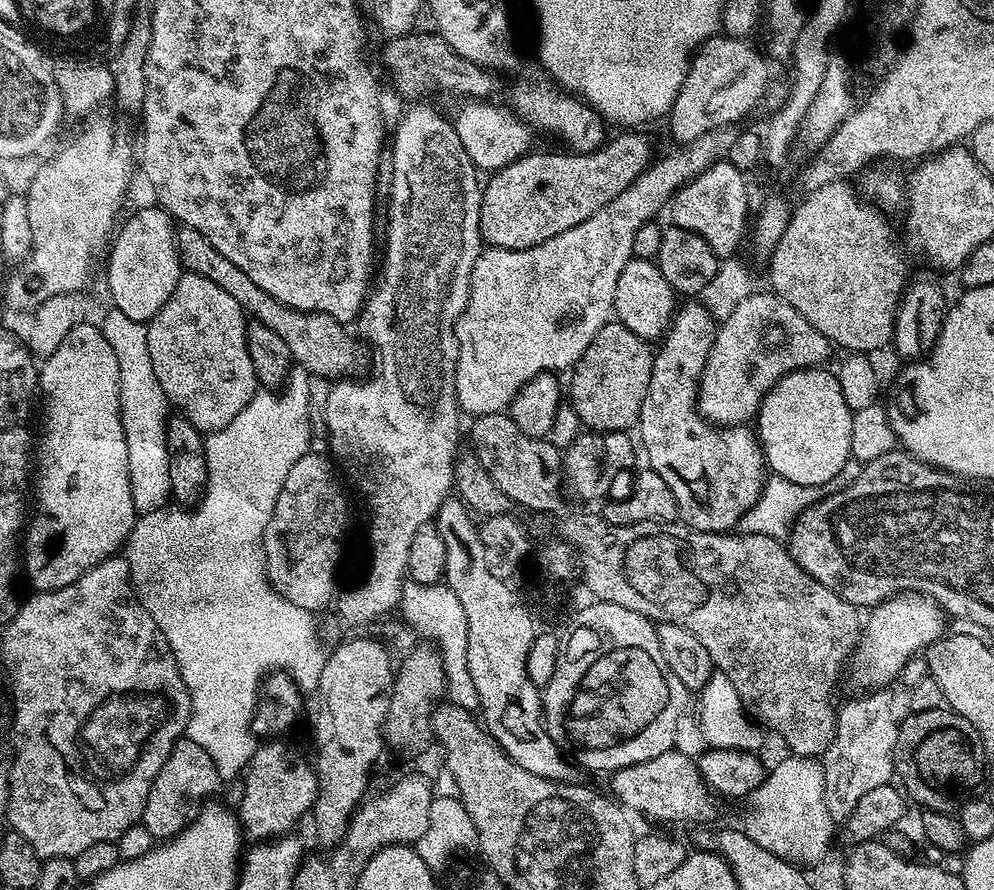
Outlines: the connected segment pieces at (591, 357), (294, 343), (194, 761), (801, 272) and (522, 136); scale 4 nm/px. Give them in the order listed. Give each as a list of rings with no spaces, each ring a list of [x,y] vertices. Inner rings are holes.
[[[609,322],[594,334],[594,342],[586,346],[582,358],[571,369],[572,385],[566,388],[567,395],[572,395],[570,405],[585,429],[607,434],[628,432],[639,425],[642,402],[650,386],[653,355],[653,345],[622,323]]]
[[[177,227],[176,249],[181,265],[187,271],[202,274],[202,278],[210,278],[210,282],[222,286],[222,290],[226,290],[226,294],[230,294],[230,298],[234,298],[234,302],[238,302],[238,306],[242,306],[255,323],[270,326],[270,330],[274,330],[274,334],[279,334],[282,342],[286,342],[293,361],[313,377],[348,378],[353,375],[352,368],[363,366],[364,352],[356,345],[357,337],[352,337],[341,321],[330,318],[324,312],[299,312],[280,304],[278,298],[270,298],[270,294],[254,286],[250,277],[243,270],[238,270],[230,258],[214,250],[206,234],[198,234],[196,228]]]
[[[187,738],[177,740],[174,750],[170,750],[170,758],[162,762],[162,770],[158,770],[154,786],[150,786],[142,821],[144,828],[150,830],[153,841],[171,840],[187,824],[192,823],[205,801],[215,797],[212,795],[220,787],[222,781],[218,770],[214,770],[214,762],[210,762],[210,754],[206,754],[206,750],[198,746],[198,742]]]
[[[835,180],[826,186],[818,186],[818,190],[807,193],[803,197],[805,200],[792,208],[792,217],[786,226],[786,234],[782,234],[778,246],[772,252],[772,259],[767,261],[766,268],[768,268],[769,278],[772,279],[771,291],[781,296],[790,306],[794,306],[794,310],[798,310],[798,314],[802,314],[802,318],[806,318],[806,322],[810,322],[810,326],[814,326],[814,330],[818,330],[818,334],[822,334],[828,340],[829,345],[836,347],[837,344],[840,348],[846,348],[844,350],[849,353],[867,354],[870,350],[876,350],[880,346],[893,343],[892,332],[895,330],[896,310],[910,277],[908,278],[908,264],[904,261],[904,256],[900,253],[895,238],[892,237],[892,228],[888,225],[887,218],[883,216],[885,213],[879,207],[861,199],[857,189],[853,185],[852,189],[848,184],[851,183]]]
[[[465,101],[453,117],[453,124],[463,149],[470,156],[472,164],[479,171],[493,172],[505,168],[510,162],[520,156],[525,156],[533,147],[533,127],[521,119],[509,107],[494,106],[489,101]],[[532,144],[532,145],[531,145]]]

